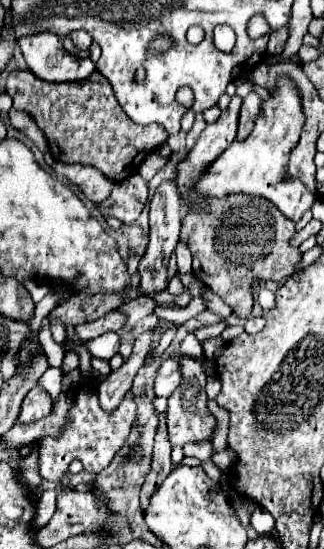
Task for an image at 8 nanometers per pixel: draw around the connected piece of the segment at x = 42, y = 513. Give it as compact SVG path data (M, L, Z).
M60 485L56 489L48 489L42 493L36 508L36 514L31 521L32 528L37 532L44 527L56 511L56 495L66 491L68 487Z

